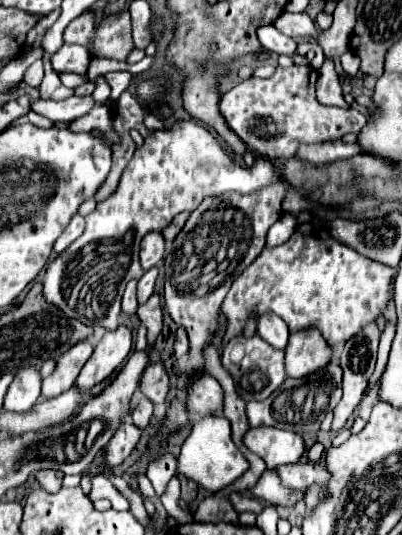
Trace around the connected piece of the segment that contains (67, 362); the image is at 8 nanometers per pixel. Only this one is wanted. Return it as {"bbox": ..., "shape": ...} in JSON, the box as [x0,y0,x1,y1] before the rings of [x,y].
{"bbox":[41,341,93,397],"shape":[[[79,341],[67,353],[63,353],[57,359],[57,369],[53,371],[53,375],[43,381],[41,395],[57,397],[57,395],[69,391],[75,385],[75,379],[77,379],[81,367],[85,365],[85,361],[91,357],[91,353],[93,353],[93,347],[87,341]]]}

